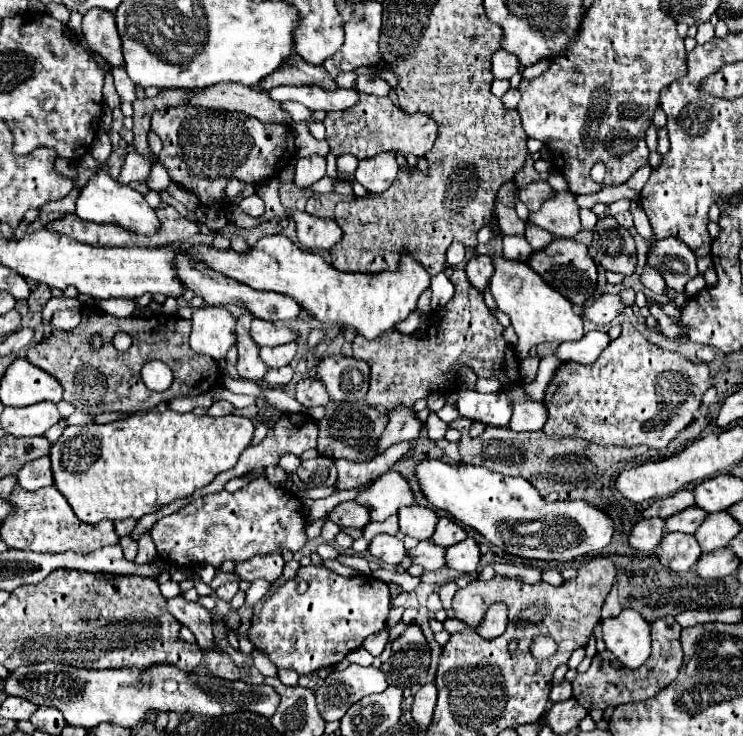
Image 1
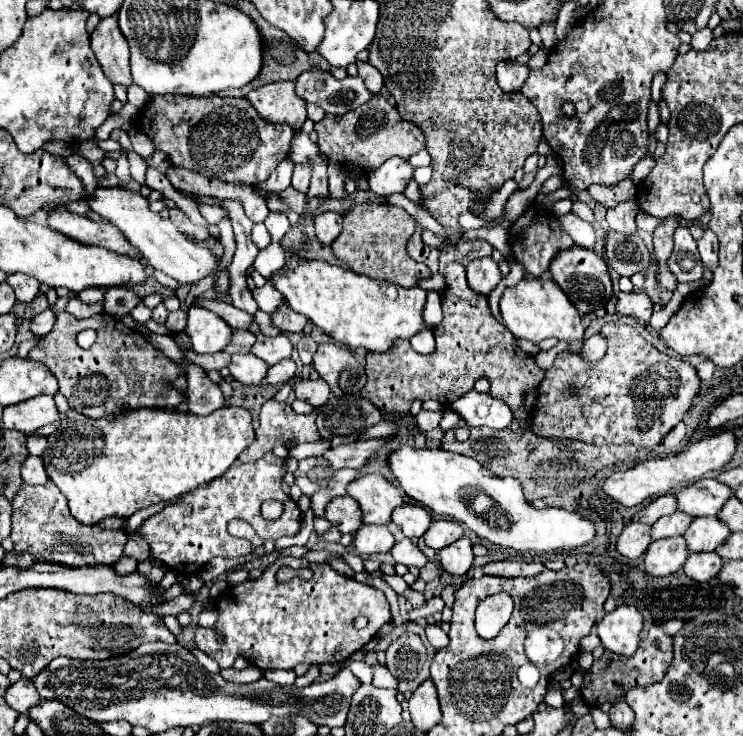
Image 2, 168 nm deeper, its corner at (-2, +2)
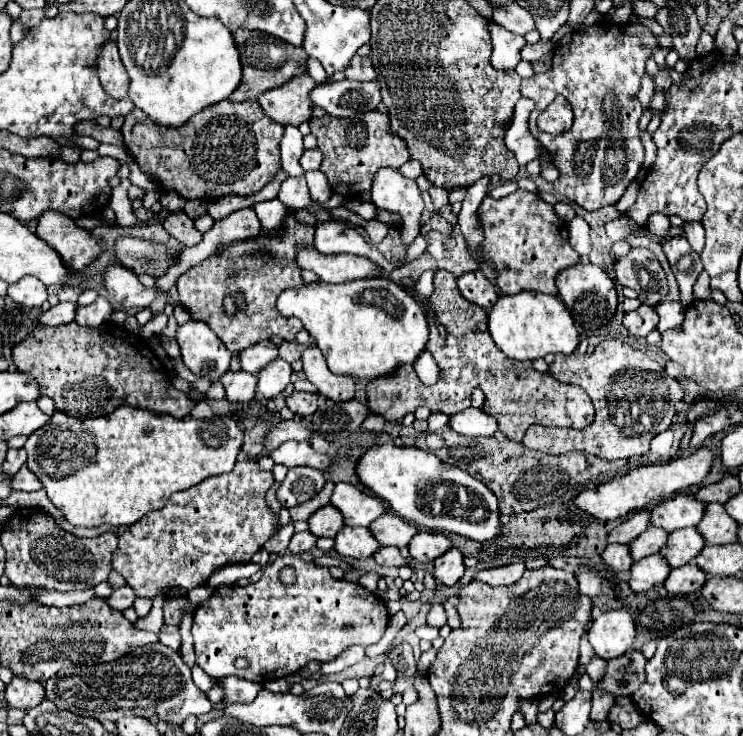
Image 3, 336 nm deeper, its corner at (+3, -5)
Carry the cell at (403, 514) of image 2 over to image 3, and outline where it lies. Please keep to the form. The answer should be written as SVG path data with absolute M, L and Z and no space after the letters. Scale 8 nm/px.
M394 513L380 515L374 523L370 523L368 529L372 531L372 535L380 545L394 545L400 549L406 547L410 539L416 535L416 527Z

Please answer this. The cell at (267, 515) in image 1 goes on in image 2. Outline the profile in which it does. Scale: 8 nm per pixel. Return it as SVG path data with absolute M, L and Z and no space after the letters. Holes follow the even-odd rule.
M273 452L265 454L261 460L257 460L253 464L243 464L243 462L237 460L217 480L213 480L213 482L209 482L209 484L193 490L191 494L183 494L183 498L181 498L179 504L167 506L159 514L147 518L137 530L149 542L151 556L157 558L157 560L161 560L173 572L187 574L187 576L199 572L215 556L221 556L221 558L241 558L241 556L247 556L251 552L252 543L245 538L233 537L227 532L227 522L231 522L233 518L241 518L241 520L249 522L261 540L269 540L269 538L277 540L281 536L295 536L299 532L299 528L301 528L301 514L295 508L295 504L281 490L281 464L283 464L281 458L277 458ZM265 500L281 500L285 504L285 510L283 510L283 514L277 520L267 520L267 518L261 516L261 504Z

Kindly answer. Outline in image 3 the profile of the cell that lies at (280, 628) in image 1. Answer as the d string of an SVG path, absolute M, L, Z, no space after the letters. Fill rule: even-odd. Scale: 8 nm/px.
M282 555L278 557L274 563L266 565L264 567L264 575L258 583L250 583L246 587L240 587L240 585L224 585L224 587L218 587L214 589L214 595L210 595L204 603L200 603L194 611L194 621L192 621L192 635L194 635L194 647L196 647L196 663L204 669L204 673L208 677L214 677L216 681L224 679L224 677L230 677L230 675L236 675L236 677L242 677L242 679L248 679L248 681L256 681L256 683L266 683L266 681L272 681L272 679L280 679L280 677L288 677L292 673L298 673L308 661L320 661L320 663L326 663L326 661L332 661L336 659L346 647L352 647L352 645L362 645L362 647L368 647L372 643L378 643L384 635L388 627L388 611L386 611L386 603L382 599L378 599L374 593L366 591L360 583L352 583L352 581L346 581L346 579L334 579L328 571L328 567L320 567L320 565L314 565L312 561L304 561L300 559L298 555ZM286 567L292 567L296 571L296 581L292 585L284 585L280 581L280 571L286 569ZM238 657L244 657L248 659L248 669L236 669L234 667L234 661Z

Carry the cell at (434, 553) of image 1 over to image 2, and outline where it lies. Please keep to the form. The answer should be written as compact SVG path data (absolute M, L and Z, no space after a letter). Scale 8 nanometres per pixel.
M403 540L403 542L397 542L391 550L391 556L395 558L395 562L399 564L405 564L405 566L415 566L415 568L423 568L429 558L411 542L411 540Z

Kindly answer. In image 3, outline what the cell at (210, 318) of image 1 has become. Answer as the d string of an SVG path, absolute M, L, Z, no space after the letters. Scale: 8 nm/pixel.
M190 319L180 325L176 341L180 345L180 357L192 373L210 381L220 381L228 371L232 353L204 321Z

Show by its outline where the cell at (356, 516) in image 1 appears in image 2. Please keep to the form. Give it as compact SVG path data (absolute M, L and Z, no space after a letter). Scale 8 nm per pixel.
M341 496L341 498L333 498L327 508L325 508L325 518L339 528L343 534L347 532L357 532L361 528L361 512L359 512L359 504L355 504L355 500L351 500L351 496Z

